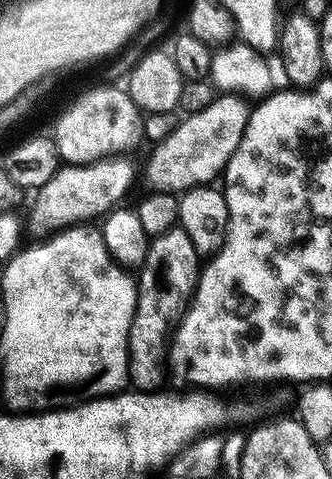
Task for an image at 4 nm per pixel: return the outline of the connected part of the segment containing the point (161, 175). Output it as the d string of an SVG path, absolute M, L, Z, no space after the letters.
M217 94L214 105L206 105L202 113L184 115L164 140L155 144L148 161L149 188L179 193L191 187L203 187L221 178L224 166L234 157L234 149L246 133L252 115L249 100L242 94Z

